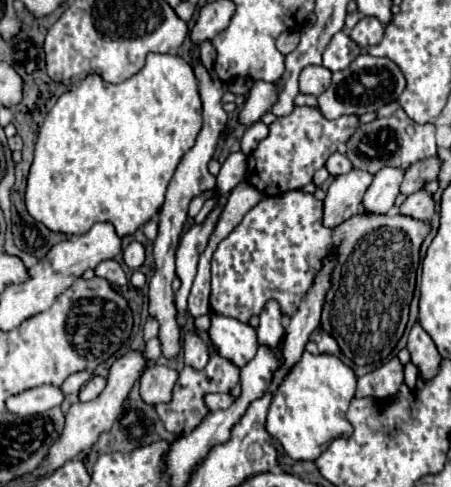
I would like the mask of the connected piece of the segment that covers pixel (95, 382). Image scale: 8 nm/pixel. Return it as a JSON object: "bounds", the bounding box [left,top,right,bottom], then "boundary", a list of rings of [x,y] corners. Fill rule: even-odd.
{"bounds":[80,376,106,402],"boundary":[[[94,376],[88,384],[82,386],[82,390],[80,390],[80,402],[90,402],[90,400],[98,398],[100,392],[104,390],[104,386],[106,386],[106,380],[102,376]]]}

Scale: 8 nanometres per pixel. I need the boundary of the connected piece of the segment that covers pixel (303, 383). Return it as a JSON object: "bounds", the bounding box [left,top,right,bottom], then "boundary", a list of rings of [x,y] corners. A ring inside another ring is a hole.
{"bounds":[266,352,356,462],"boundary":[[[304,352],[302,360],[292,368],[280,384],[274,402],[268,410],[266,428],[282,444],[286,454],[294,460],[314,462],[334,438],[348,438],[352,426],[346,420],[348,406],[356,392],[356,374],[330,354]]]}

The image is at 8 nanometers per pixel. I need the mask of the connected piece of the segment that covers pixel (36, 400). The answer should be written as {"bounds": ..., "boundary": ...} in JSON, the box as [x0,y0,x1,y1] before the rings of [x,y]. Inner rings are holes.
{"bounds":[6,386,64,416],"boundary":[[[38,386],[32,390],[26,390],[18,396],[12,396],[6,400],[6,408],[14,414],[28,416],[28,414],[42,414],[50,408],[56,408],[64,402],[64,392],[58,386]]]}

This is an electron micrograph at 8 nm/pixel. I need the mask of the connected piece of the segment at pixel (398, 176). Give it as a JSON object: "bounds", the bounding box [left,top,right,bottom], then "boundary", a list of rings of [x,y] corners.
{"bounds":[362,166,404,214],"boundary":[[[384,166],[374,174],[374,182],[364,194],[362,208],[364,212],[388,214],[394,208],[394,200],[400,194],[400,182],[404,178],[404,170],[396,166]]]}

